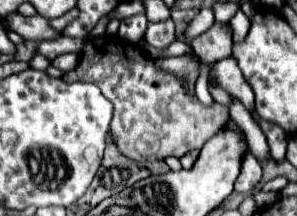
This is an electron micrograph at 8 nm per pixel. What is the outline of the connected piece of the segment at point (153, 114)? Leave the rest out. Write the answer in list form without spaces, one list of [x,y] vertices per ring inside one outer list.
[[[99,36],[99,38],[87,38],[81,50],[81,58],[77,68],[63,74],[65,82],[93,82],[99,86],[103,96],[113,104],[113,120],[111,120],[111,134],[115,144],[119,146],[121,154],[125,154],[131,160],[165,160],[167,156],[181,158],[191,150],[201,150],[203,144],[215,136],[229,120],[229,108],[223,104],[213,102],[211,106],[205,106],[197,100],[195,94],[189,94],[185,90],[185,84],[179,76],[173,72],[161,70],[145,50],[139,50],[141,46],[121,40],[119,36]]]

